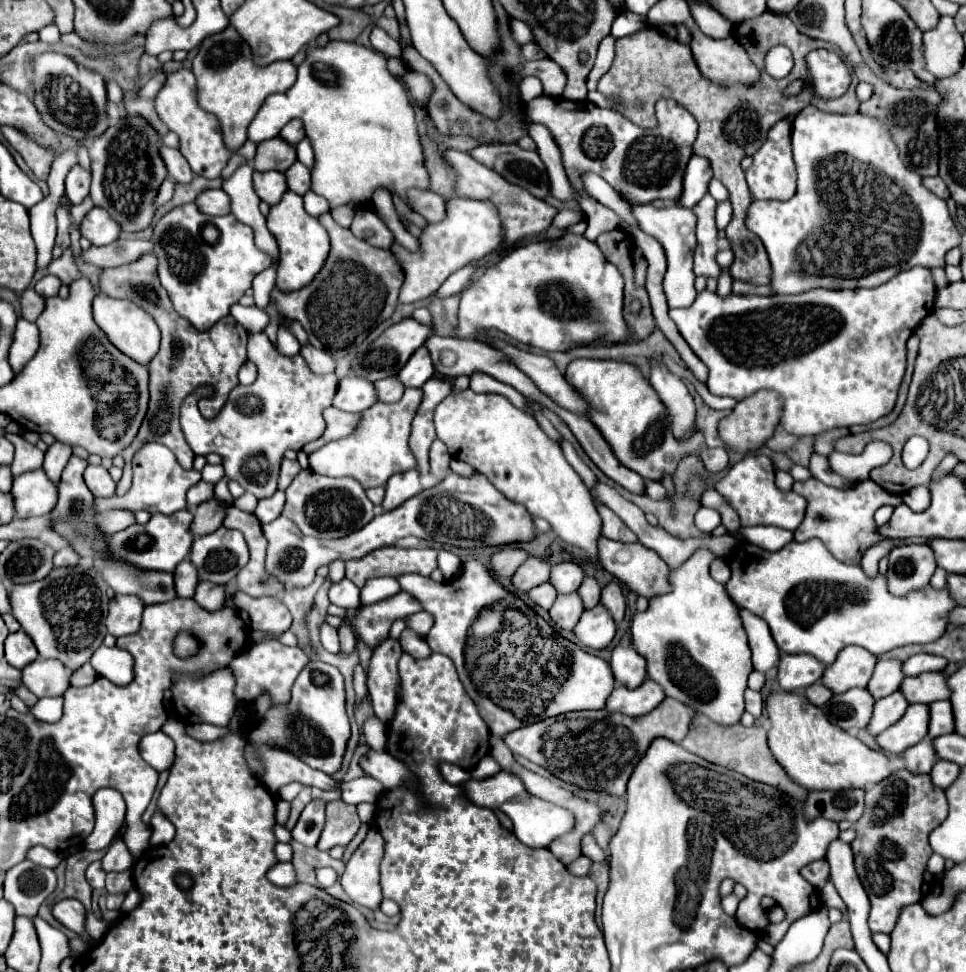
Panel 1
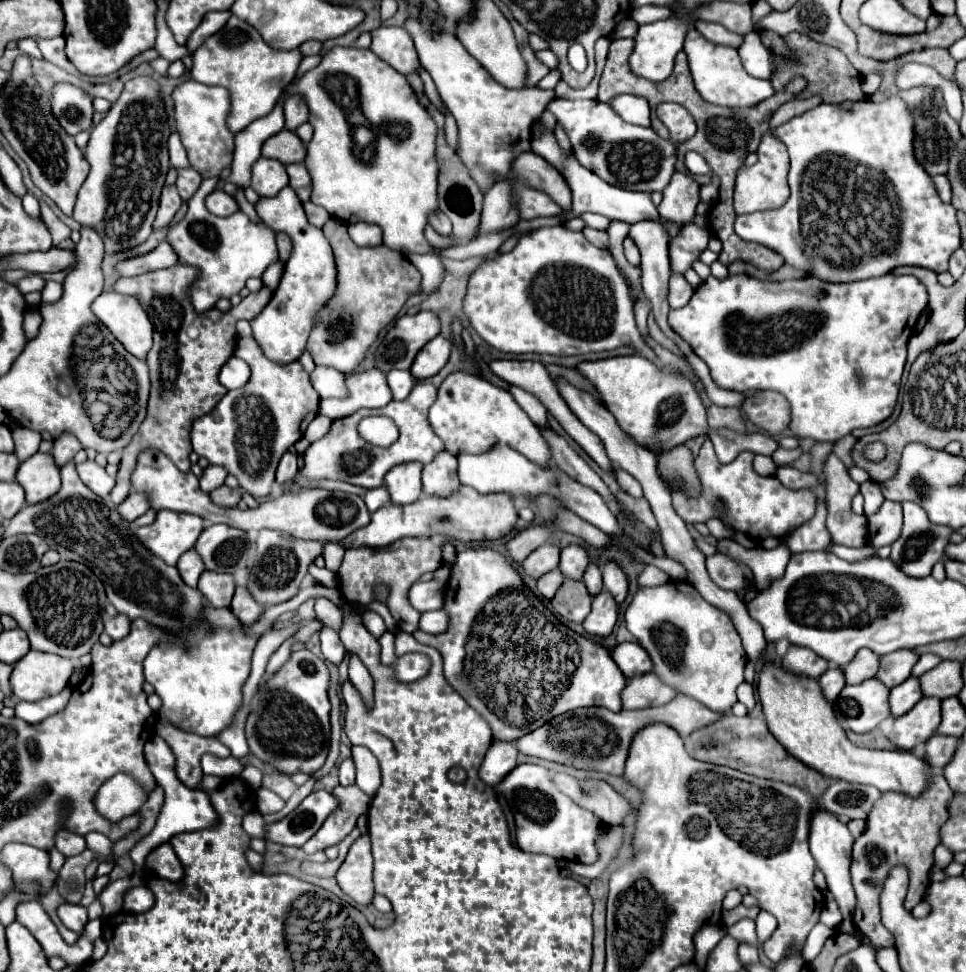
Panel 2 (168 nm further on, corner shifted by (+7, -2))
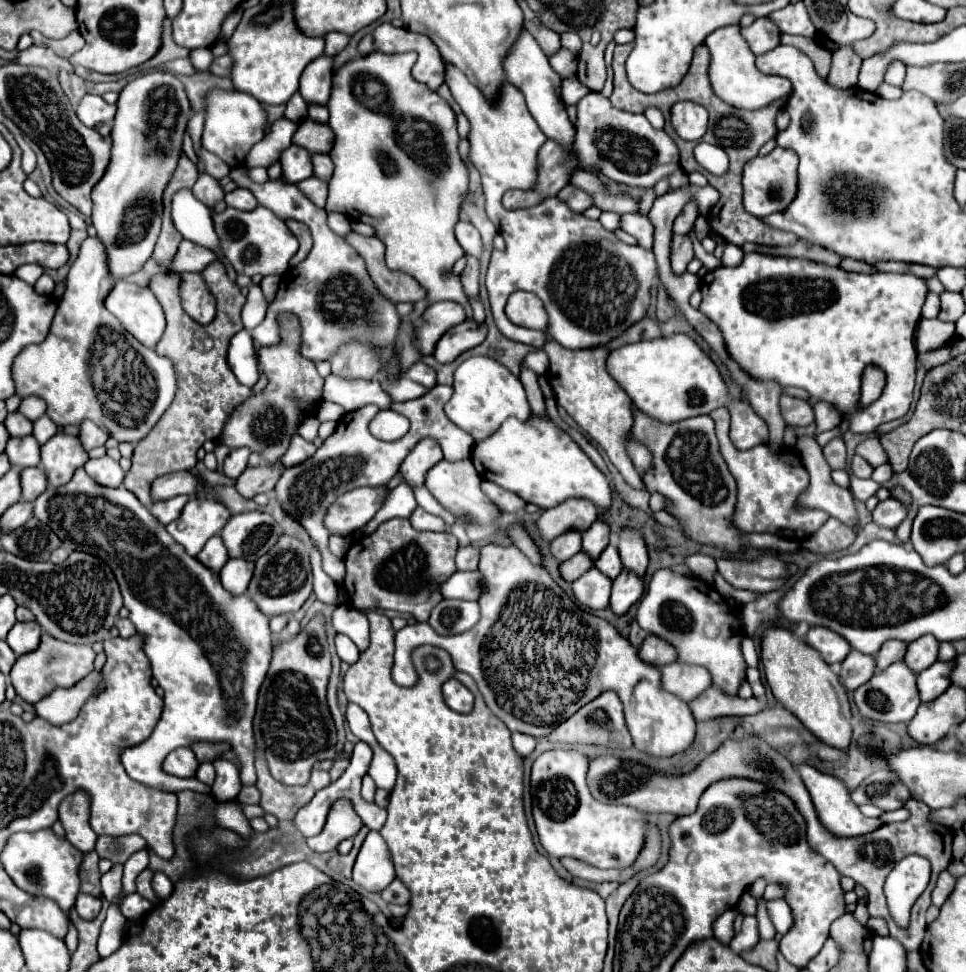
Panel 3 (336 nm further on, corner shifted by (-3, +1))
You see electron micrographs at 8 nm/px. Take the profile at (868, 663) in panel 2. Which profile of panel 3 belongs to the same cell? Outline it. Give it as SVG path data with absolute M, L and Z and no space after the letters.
M887 640L881 650L875 654L875 660L877 660L877 668L879 670L885 670L887 666L891 666L893 662L901 660L905 656L905 650L907 650L907 642L899 642L899 640Z

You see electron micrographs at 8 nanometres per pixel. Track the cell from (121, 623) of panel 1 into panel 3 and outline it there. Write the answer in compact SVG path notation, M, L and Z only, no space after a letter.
M119 618L115 626L117 626L117 630L119 630L119 636L121 636L121 638L131 638L131 636L135 636L135 634L137 634L135 626L133 626L133 624L131 624L131 620L127 620L127 618Z

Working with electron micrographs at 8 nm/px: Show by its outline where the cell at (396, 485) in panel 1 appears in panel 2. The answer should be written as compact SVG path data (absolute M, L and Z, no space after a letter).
M421 463L397 465L385 475L385 485L393 503L413 503L421 497Z

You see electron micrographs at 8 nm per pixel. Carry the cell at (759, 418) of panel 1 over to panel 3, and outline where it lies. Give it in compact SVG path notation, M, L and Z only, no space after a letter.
M781 396L781 412L789 426L809 426L815 420L813 408L809 402L793 396Z

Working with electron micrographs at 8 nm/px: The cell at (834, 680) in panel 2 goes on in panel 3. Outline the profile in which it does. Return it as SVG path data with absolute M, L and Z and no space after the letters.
M851 650L849 656L841 664L841 682L847 690L857 690L861 684L865 684L873 674L877 672L875 656L859 654L859 650Z

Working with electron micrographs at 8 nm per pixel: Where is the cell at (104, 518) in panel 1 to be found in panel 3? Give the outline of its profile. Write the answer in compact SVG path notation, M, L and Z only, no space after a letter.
M189 470L165 474L165 476L161 476L153 482L151 496L153 496L155 502L173 498L173 496L179 496L179 494L191 496L191 490L195 490L195 478L199 478L199 476L189 472Z

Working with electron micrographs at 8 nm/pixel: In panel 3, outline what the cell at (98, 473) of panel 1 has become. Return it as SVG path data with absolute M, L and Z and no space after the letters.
M103 456L103 458L91 458L85 466L87 474L99 482L101 486L109 486L109 488L117 488L121 486L123 478L125 478L125 472L121 470L119 462L115 462L113 458L109 456Z

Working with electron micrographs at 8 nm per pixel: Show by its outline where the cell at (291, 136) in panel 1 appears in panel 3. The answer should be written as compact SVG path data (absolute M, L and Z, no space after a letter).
M319 56L315 62L307 64L301 74L301 96L305 102L325 104L331 94L331 78L333 78L333 56Z

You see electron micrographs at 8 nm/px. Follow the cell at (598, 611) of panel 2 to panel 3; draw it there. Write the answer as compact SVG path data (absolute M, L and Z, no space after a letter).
M623 570L619 578L613 580L613 592L611 592L611 610L615 614L625 614L643 594L643 578L635 572Z

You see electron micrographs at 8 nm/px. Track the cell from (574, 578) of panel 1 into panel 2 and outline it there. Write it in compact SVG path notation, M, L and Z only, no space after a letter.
M569 545L569 547L561 549L559 569L561 569L561 575L563 575L563 577L575 579L575 581L579 579L579 581L581 581L587 565L589 565L589 561L587 561L587 553L585 553L583 547Z

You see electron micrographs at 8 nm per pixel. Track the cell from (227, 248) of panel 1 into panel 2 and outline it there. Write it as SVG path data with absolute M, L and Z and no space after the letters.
M219 177L203 179L197 193L189 199L189 209L185 217L167 229L167 241L173 245L173 251L179 257L181 265L197 267L199 275L189 285L187 293L191 305L197 313L205 313L215 307L219 299L231 299L237 295L249 277L261 277L263 271L277 261L275 233L261 225L253 225L243 211L237 211L229 217L217 217L205 209L205 195L215 191Z

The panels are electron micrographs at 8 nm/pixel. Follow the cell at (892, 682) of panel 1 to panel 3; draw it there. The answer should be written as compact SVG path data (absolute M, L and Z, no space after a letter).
M929 634L929 636L923 636L909 644L905 662L913 672L919 674L925 668L929 668L933 662L937 662L937 654L939 654L939 640L931 638L931 634Z

